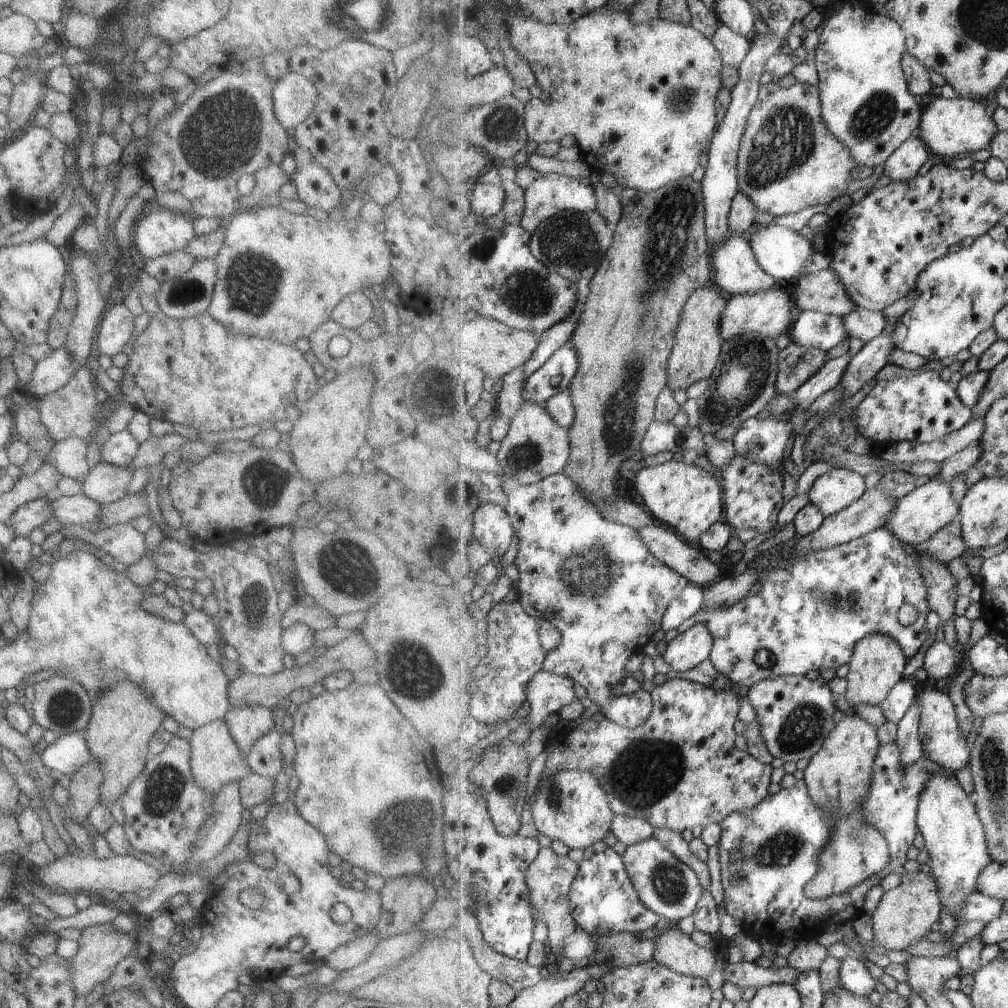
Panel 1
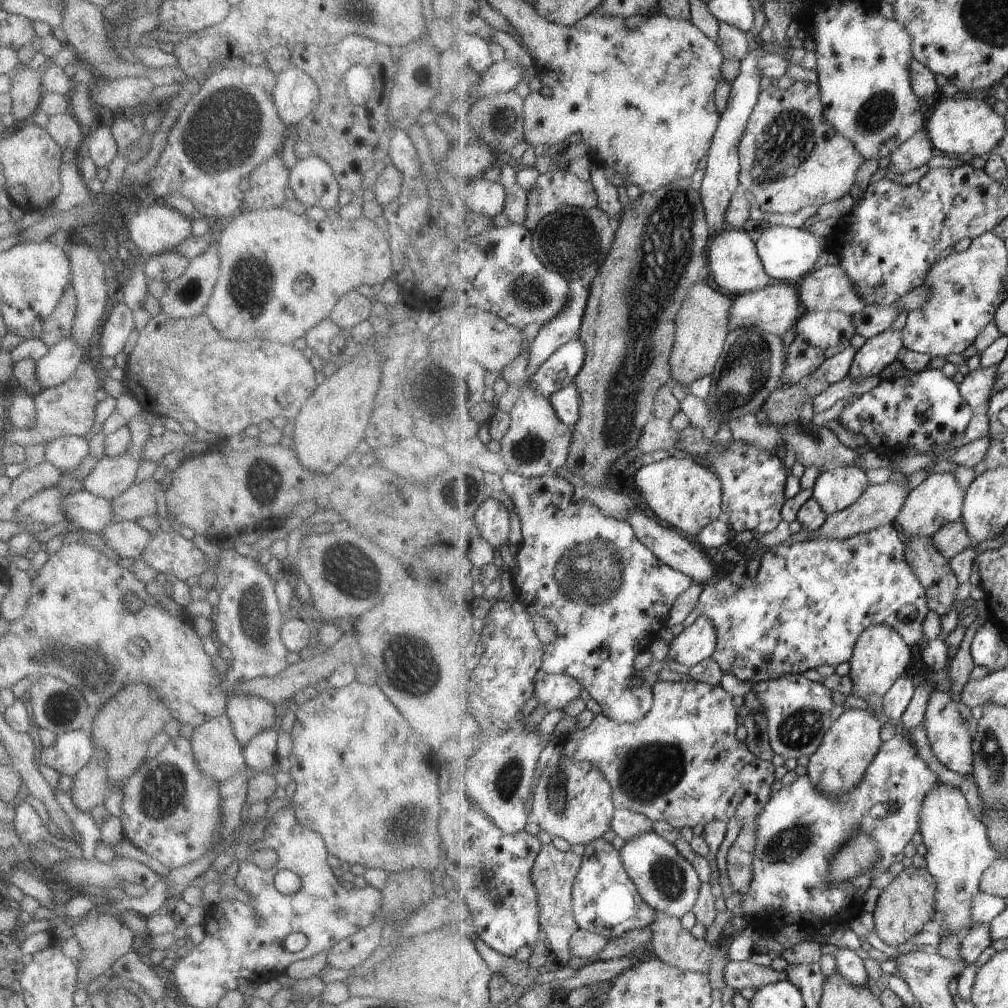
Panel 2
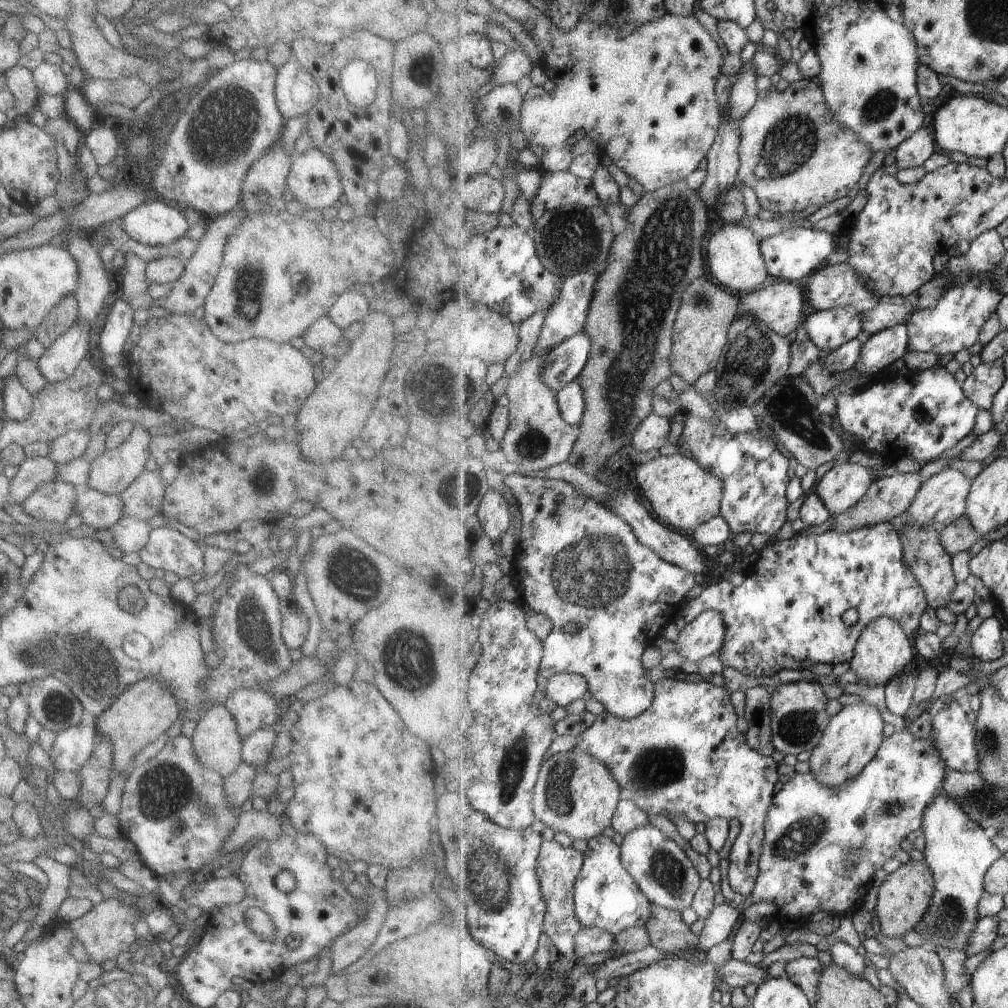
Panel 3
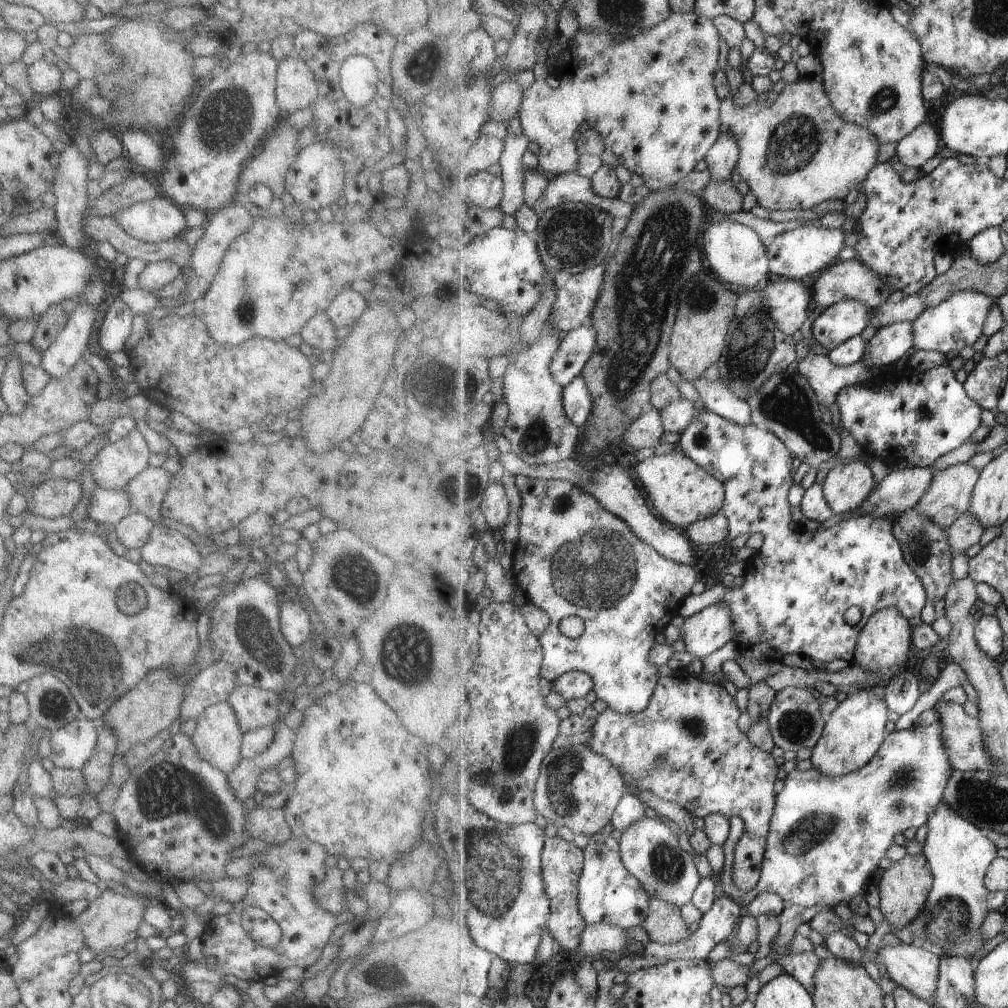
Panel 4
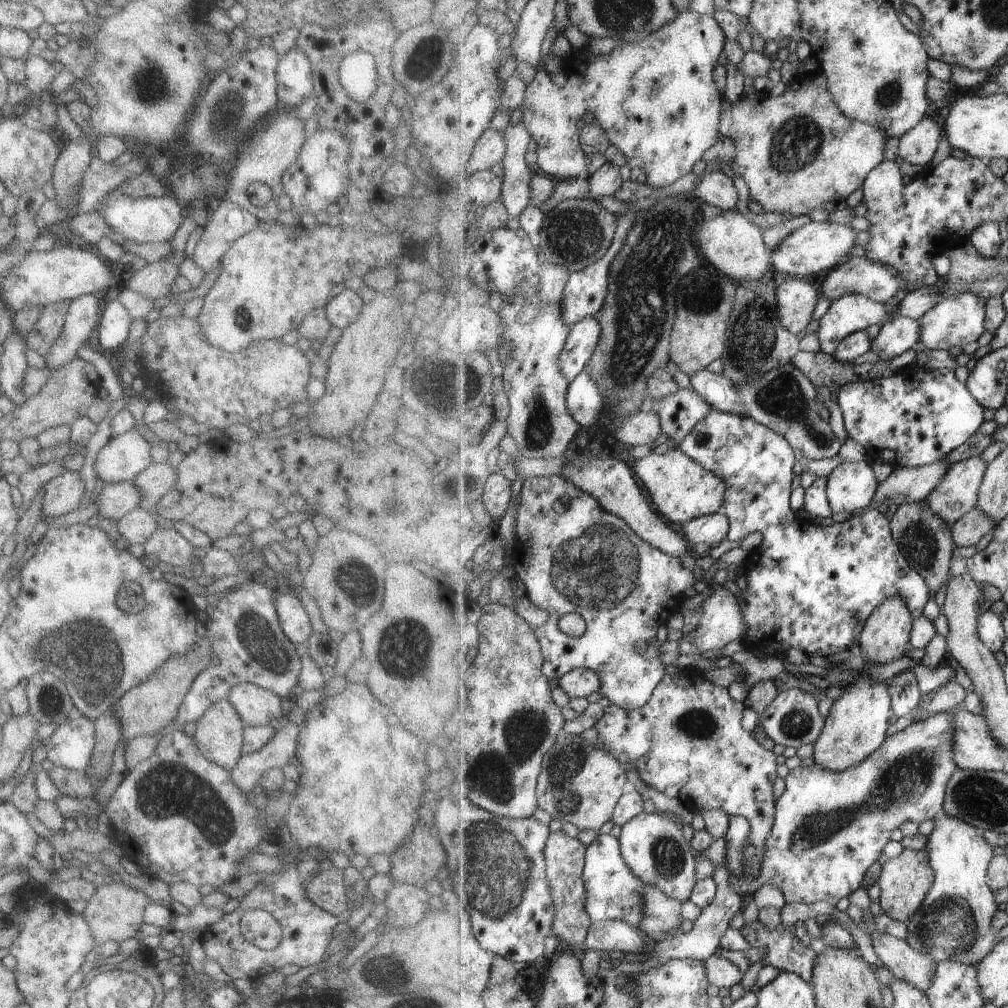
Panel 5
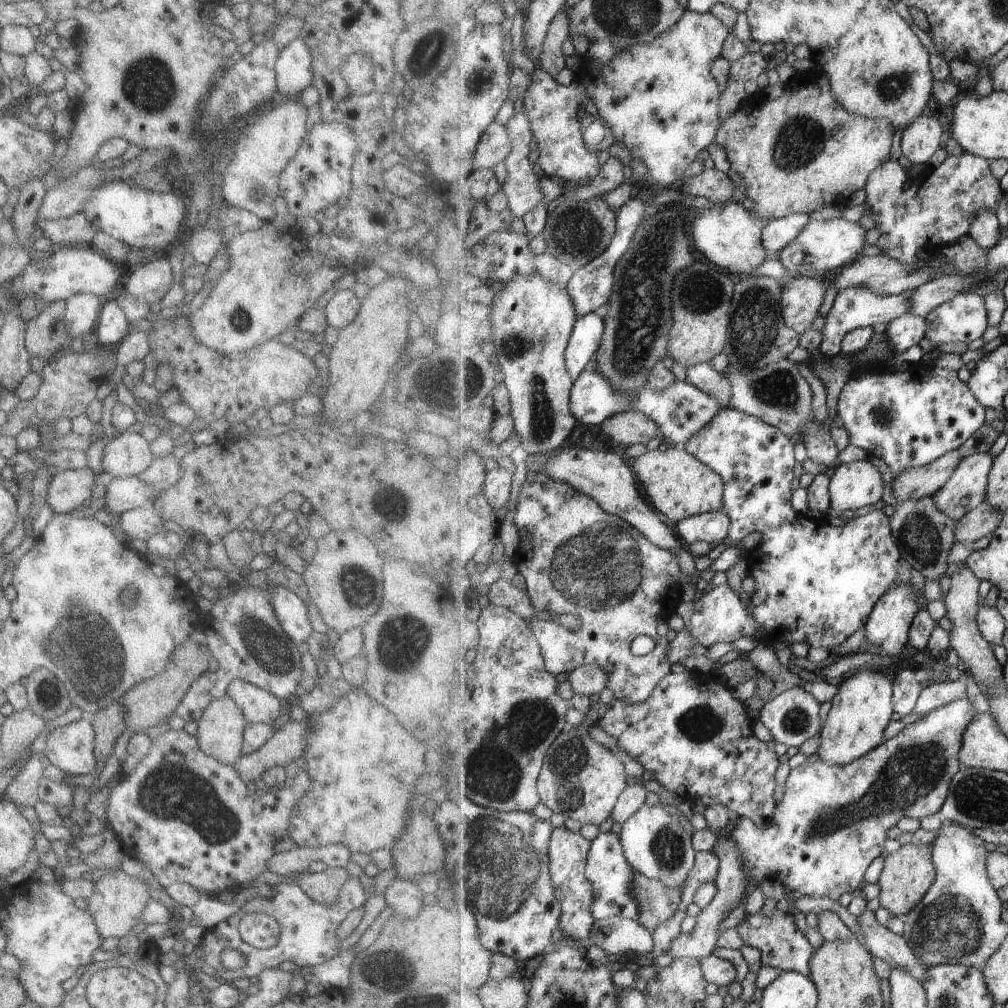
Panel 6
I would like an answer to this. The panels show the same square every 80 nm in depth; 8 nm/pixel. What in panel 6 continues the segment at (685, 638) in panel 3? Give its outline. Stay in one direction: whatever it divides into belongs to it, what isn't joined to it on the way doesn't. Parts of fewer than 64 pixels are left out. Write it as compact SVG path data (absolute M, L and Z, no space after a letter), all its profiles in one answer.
M727 583L709 588L699 594L694 599L694 612L696 619L687 624L687 630L689 630L697 644L707 648L711 648L717 642L735 642L735 640L745 637L760 638L764 633L761 624L749 612L747 603L741 602L738 592L735 592Z

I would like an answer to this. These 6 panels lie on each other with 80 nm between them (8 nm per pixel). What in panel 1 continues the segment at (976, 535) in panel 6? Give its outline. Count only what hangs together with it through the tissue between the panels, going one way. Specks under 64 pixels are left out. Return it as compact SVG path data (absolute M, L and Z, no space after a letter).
M959 519L953 520L931 539L916 546L918 554L927 554L948 565L963 556L969 548L965 544Z

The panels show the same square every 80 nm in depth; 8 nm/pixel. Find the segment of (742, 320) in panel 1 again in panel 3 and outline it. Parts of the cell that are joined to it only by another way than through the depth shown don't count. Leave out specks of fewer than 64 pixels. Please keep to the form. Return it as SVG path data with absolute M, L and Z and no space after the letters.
M771 280L763 288L740 297L738 314L753 315L781 336L786 337L804 324L805 288L795 282Z

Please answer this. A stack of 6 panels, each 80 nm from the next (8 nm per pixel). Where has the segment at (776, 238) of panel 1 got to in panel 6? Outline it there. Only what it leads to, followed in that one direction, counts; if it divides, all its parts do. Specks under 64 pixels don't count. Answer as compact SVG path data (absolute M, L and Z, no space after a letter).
M841 217L827 220L813 218L787 248L777 253L777 260L785 268L809 268L824 271L830 277L845 265L855 262L863 246L865 246L865 230L857 222L848 222Z

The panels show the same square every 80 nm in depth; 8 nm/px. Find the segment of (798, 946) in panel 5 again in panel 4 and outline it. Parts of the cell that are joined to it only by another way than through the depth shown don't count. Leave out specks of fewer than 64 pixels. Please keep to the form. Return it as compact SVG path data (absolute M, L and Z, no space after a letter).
M815 952L783 954L778 960L785 973L794 976L809 990L815 990L815 975L820 967L820 957Z

